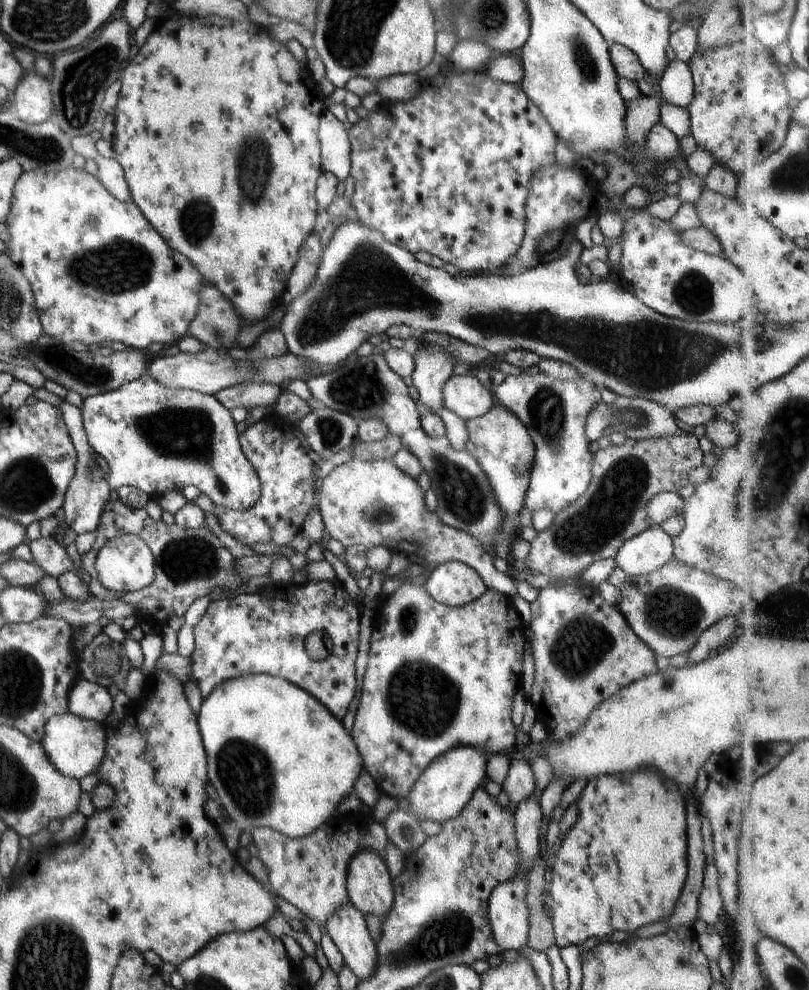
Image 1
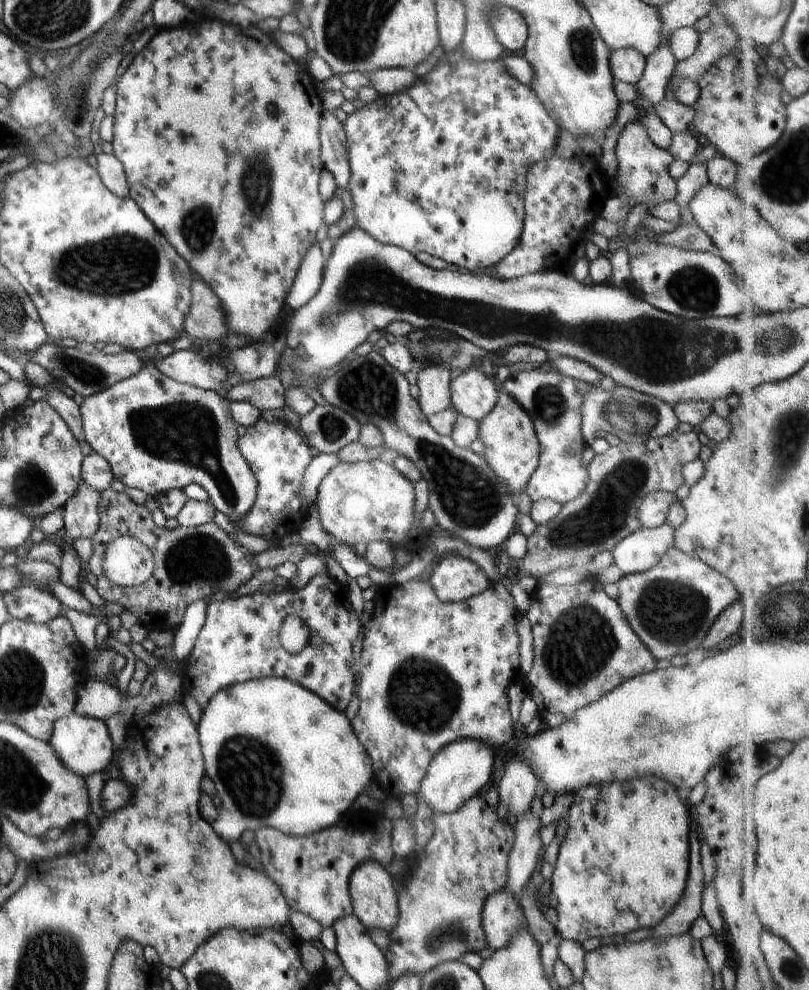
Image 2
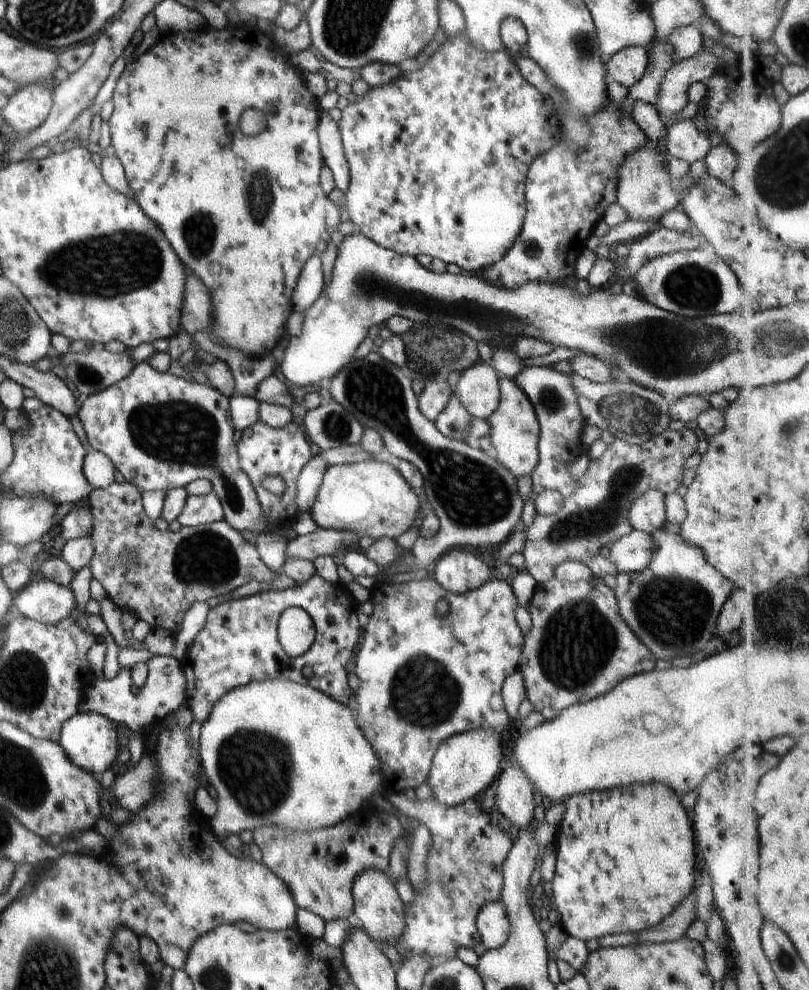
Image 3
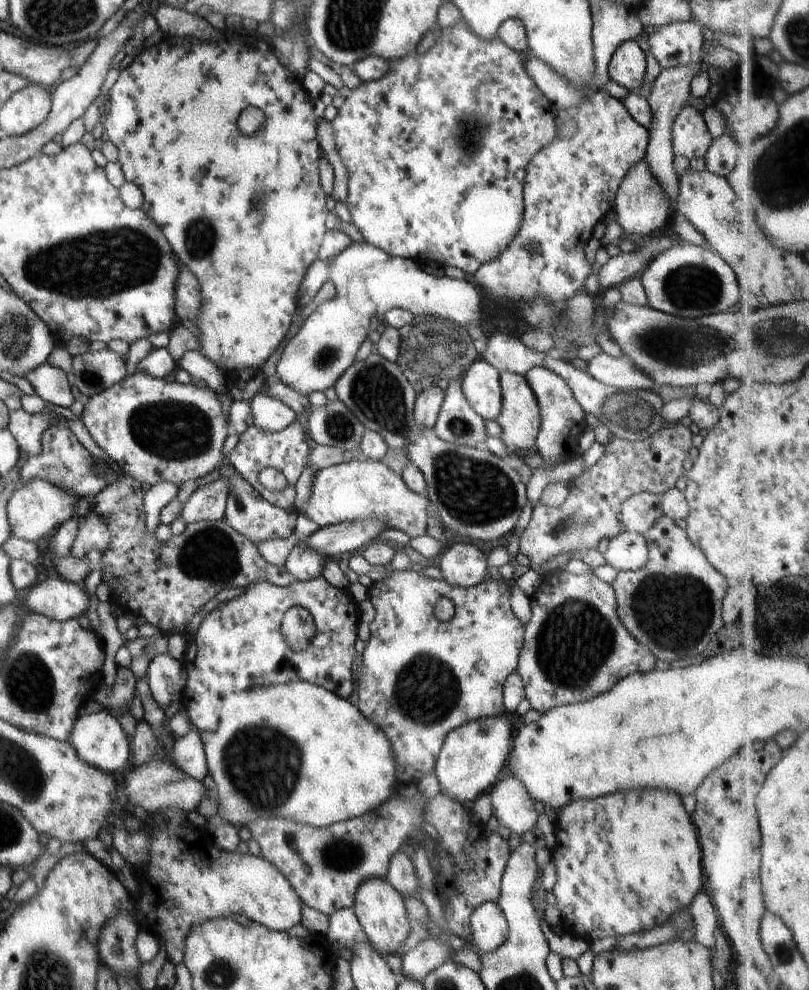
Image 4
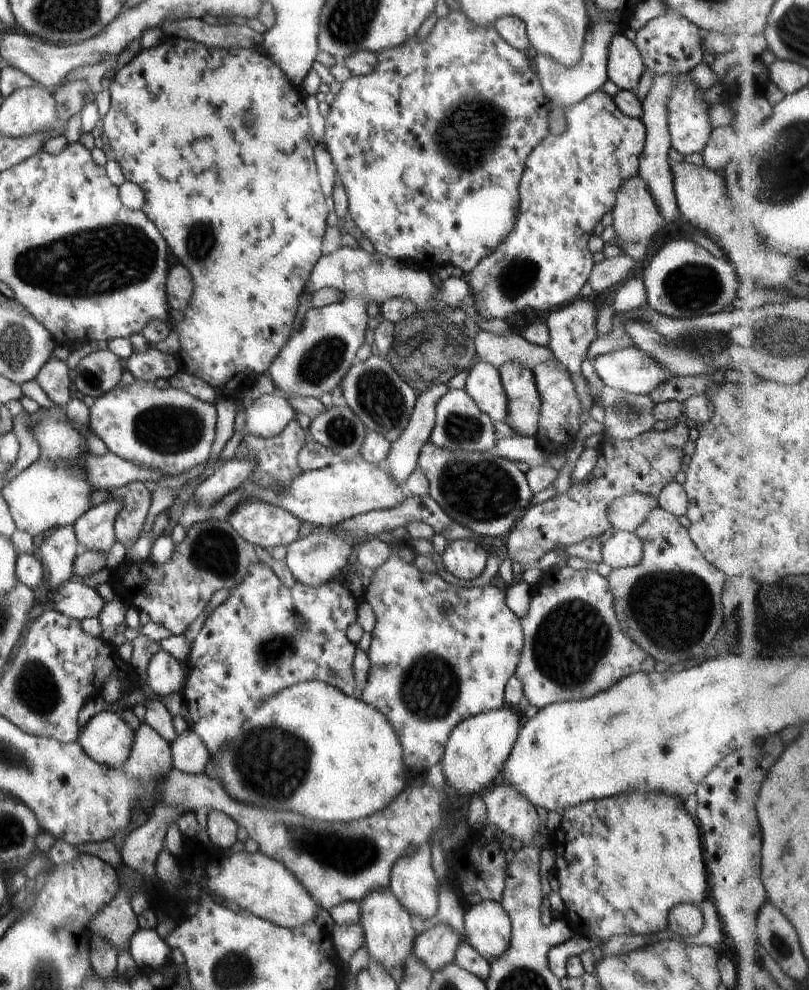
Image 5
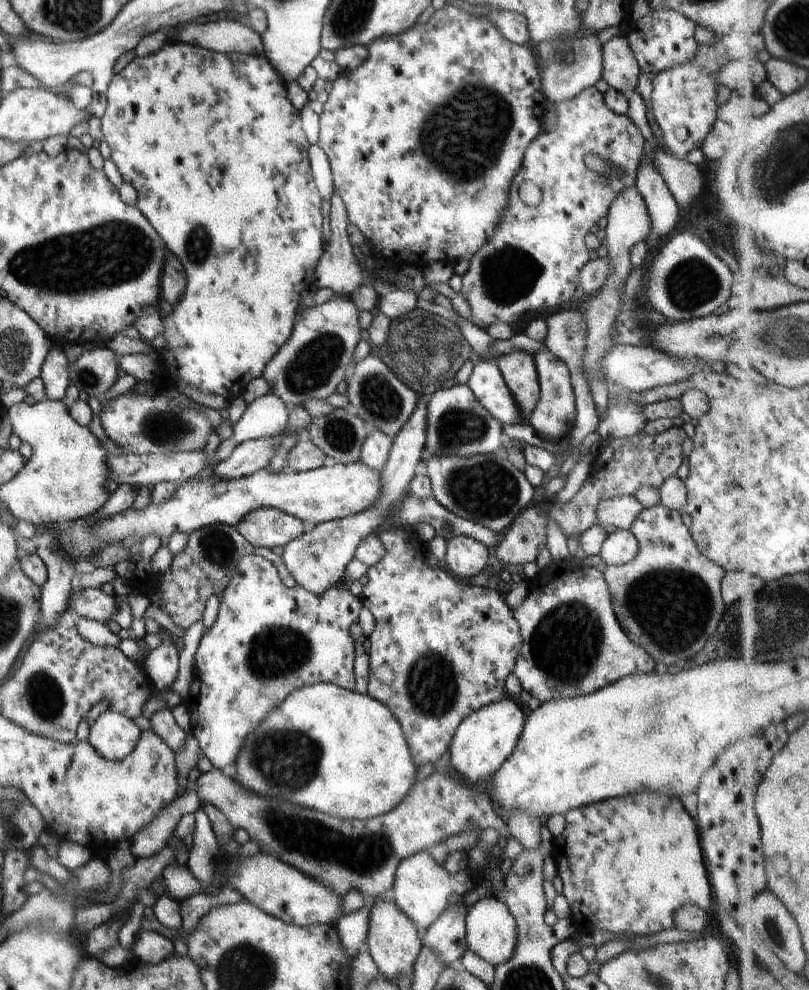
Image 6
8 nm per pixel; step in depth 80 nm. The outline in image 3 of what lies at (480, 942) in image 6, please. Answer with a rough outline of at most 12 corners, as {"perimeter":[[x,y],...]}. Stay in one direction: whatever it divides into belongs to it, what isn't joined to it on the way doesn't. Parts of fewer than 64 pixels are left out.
{"perimeter":[[501,900],[483,904],[476,926],[487,949],[511,931]]}

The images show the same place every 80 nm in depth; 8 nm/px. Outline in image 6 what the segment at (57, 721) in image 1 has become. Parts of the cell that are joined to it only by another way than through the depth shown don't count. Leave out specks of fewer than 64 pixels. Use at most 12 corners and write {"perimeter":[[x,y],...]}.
{"perimeter":[[108,709],[85,741],[102,758],[119,761],[141,732],[131,718]]}

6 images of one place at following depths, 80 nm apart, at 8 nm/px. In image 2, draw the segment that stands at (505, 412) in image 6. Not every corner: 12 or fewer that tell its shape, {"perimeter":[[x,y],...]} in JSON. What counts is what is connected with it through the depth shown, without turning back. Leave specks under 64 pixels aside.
{"perimeter":[[472,366],[449,384],[460,415],[481,421],[499,384]]}

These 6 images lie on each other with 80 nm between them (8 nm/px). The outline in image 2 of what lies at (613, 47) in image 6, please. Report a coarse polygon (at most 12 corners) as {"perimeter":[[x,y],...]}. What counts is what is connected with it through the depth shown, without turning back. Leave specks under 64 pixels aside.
{"perimeter":[[614,49],[609,63],[616,80],[636,84],[646,56],[634,49]]}

